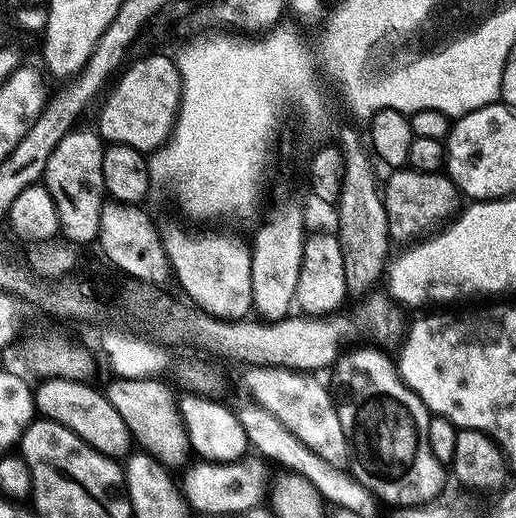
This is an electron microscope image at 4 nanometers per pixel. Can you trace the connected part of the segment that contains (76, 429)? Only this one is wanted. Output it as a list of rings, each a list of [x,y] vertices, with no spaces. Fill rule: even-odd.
[[[58,377],[44,378],[44,383],[34,388],[36,412],[42,418],[52,419],[55,423],[65,425],[81,441],[85,441],[102,455],[112,457],[126,456],[132,450],[133,440],[125,421],[121,421],[121,413],[109,405],[106,394],[95,387],[90,387],[90,382],[78,379],[61,379]]]

